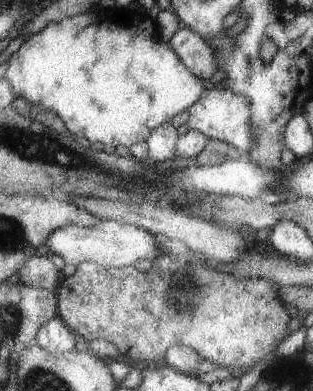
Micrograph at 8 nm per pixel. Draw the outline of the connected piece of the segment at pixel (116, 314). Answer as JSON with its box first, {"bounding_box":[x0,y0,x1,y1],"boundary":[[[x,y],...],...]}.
{"bounding_box":[56,252,290,369],"boundary":[[[187,252],[187,254],[167,253],[153,259],[152,268],[149,272],[139,272],[135,265],[124,267],[106,267],[93,261],[85,261],[77,265],[75,274],[69,277],[61,277],[57,286],[56,305],[57,316],[76,334],[86,342],[93,339],[103,339],[112,342],[121,354],[121,359],[128,361],[132,365],[149,364],[159,365],[163,363],[164,354],[173,345],[185,345],[192,348],[194,352],[201,355],[201,358],[211,360],[213,363],[220,364],[227,369],[248,367],[253,368],[259,361],[271,354],[278,344],[287,338],[285,333],[290,316],[285,310],[285,306],[278,298],[279,285],[265,279],[236,279],[233,275],[224,273],[220,270],[219,264],[207,264],[205,258],[198,252]]]}

